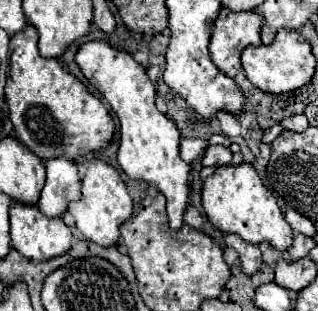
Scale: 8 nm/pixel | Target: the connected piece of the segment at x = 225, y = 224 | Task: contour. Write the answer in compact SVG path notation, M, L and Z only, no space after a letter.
M252 164L218 166L216 172L204 180L202 206L210 224L224 234L238 234L242 240L248 240L256 246L268 242L280 252L286 252L286 248L292 246L292 228L284 220L276 198L262 184Z

